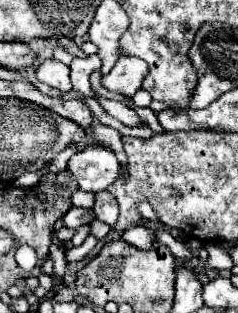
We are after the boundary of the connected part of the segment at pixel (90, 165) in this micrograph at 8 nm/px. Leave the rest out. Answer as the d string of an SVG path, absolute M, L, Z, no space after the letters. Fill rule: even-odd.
M90 145L68 161L64 173L78 183L80 191L98 193L114 183L120 173L120 163L108 147Z

